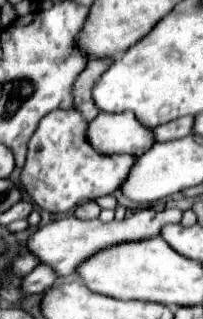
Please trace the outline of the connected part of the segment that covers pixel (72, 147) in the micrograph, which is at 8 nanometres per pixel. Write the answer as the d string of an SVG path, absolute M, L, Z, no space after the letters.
M54 109L44 115L28 141L26 165L20 171L20 185L36 207L50 213L72 211L84 201L98 199L118 191L134 157L98 155L84 139L88 123L74 109Z

